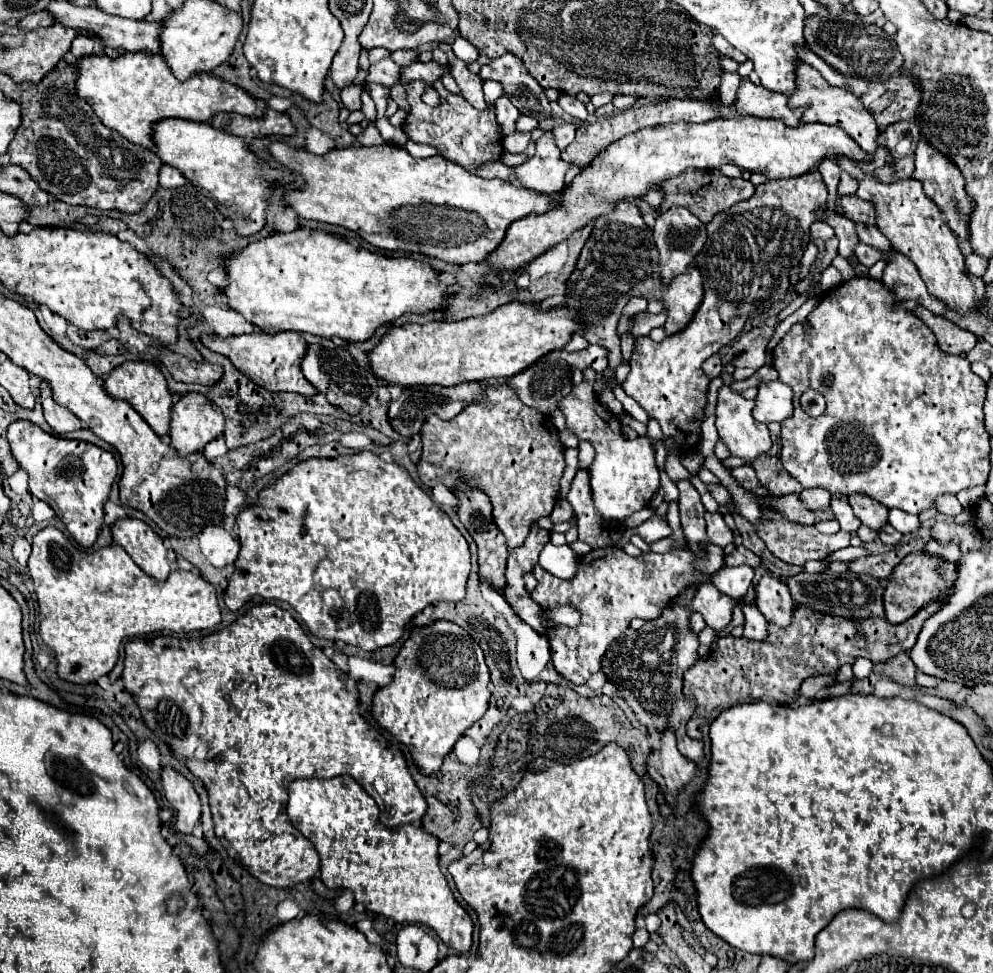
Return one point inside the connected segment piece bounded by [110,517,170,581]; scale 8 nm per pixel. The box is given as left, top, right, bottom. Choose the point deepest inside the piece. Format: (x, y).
(143, 545)

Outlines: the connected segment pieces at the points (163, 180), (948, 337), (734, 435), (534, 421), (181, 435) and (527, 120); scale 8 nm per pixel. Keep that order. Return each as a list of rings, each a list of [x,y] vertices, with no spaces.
[[[162,165],[162,167],[160,167],[160,173],[158,173],[158,183],[160,183],[160,187],[170,189],[170,187],[180,187],[180,185],[184,185],[186,179],[184,179],[184,175],[182,175],[178,169],[174,169],[172,165]]]
[[[916,307],[912,313],[930,327],[930,331],[936,335],[936,341],[944,353],[960,355],[960,353],[970,351],[976,345],[976,337],[972,333],[966,333],[964,329],[958,329],[958,325],[954,325],[934,313],[928,313],[928,309]]]
[[[728,385],[720,387],[718,401],[716,401],[716,429],[718,429],[718,435],[726,443],[726,447],[730,449],[732,455],[746,459],[748,463],[754,461],[758,455],[762,455],[764,451],[768,451],[772,447],[768,427],[764,423],[754,421],[752,409],[754,409],[754,401],[744,399],[738,391],[730,389]]]
[[[500,381],[500,383],[490,383],[490,385],[486,385],[486,387],[484,387],[484,399],[470,403],[466,409],[462,409],[462,413],[458,413],[458,417],[454,417],[454,419],[450,419],[450,421],[442,421],[440,417],[428,417],[426,423],[424,423],[424,427],[422,427],[422,445],[424,445],[424,451],[422,451],[422,459],[420,459],[420,463],[418,463],[420,481],[422,481],[426,487],[430,487],[430,489],[434,489],[438,483],[444,483],[446,487],[450,487],[450,491],[454,491],[454,489],[458,487],[458,481],[466,481],[466,485],[468,485],[470,489],[482,489],[482,491],[490,497],[494,523],[498,525],[498,529],[500,529],[502,535],[506,537],[508,549],[520,547],[520,545],[524,543],[528,531],[530,531],[530,525],[532,525],[534,521],[538,521],[540,517],[548,517],[548,515],[552,513],[552,509],[554,509],[554,505],[556,505],[556,501],[558,501],[558,497],[560,497],[560,479],[562,479],[562,473],[564,473],[564,467],[566,467],[566,465],[564,465],[564,447],[562,447],[560,439],[558,439],[558,429],[552,425],[552,421],[550,421],[548,415],[540,413],[538,409],[526,407],[526,405],[518,399],[516,391],[508,385],[508,381]]]
[[[186,393],[172,405],[170,439],[178,455],[202,451],[204,445],[222,435],[222,411],[200,393]]]
[[[520,115],[520,119],[516,121],[516,131],[520,131],[520,133],[532,133],[537,126],[538,121],[528,115]]]

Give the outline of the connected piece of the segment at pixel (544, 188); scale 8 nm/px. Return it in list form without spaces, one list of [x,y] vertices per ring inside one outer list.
[[[546,131],[536,141],[536,155],[514,167],[514,173],[522,187],[554,195],[564,189],[564,175],[568,169],[570,165],[560,159],[560,149],[554,143],[552,131]]]

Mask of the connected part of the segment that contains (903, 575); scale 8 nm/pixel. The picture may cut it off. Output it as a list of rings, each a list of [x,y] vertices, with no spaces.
[[[918,551],[918,553],[910,553],[902,559],[900,565],[894,567],[894,573],[888,579],[888,587],[884,591],[884,611],[886,611],[886,619],[890,623],[902,623],[906,619],[910,619],[918,609],[922,609],[922,605],[928,605],[930,601],[936,599],[946,599],[956,583],[956,575],[958,573],[958,565],[956,563],[946,563],[942,561],[942,557],[930,557],[930,553]]]

